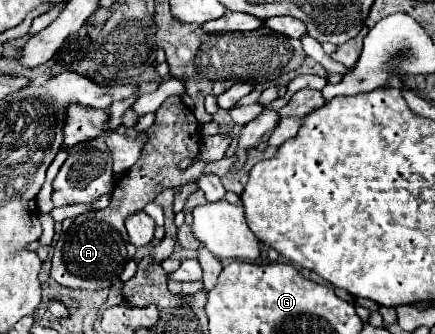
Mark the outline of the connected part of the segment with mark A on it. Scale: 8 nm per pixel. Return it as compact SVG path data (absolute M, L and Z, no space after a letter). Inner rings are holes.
M173 95L173 97L165 99L165 103L155 111L155 123L149 129L135 131L137 121L139 121L139 115L133 109L127 109L125 115L123 115L125 133L131 135L131 137L145 133L147 143L143 145L141 157L131 167L131 171L123 173L117 179L115 189L111 193L109 207L103 209L103 211L97 211L97 213L87 213L87 215L77 217L73 221L71 229L67 233L63 233L61 239L55 243L51 277L57 283L61 283L63 287L105 289L105 287L111 287L115 281L119 281L119 275L121 275L125 263L131 261L133 255L135 255L135 247L131 245L129 235L125 231L125 219L131 217L137 211L143 211L143 207L149 201L153 201L163 189L181 187L181 185L187 185L187 183L197 183L199 177L213 173L221 179L221 183L227 191L235 191L235 193L241 195L243 189L245 189L247 175L249 175L251 167L255 167L259 161L269 159L277 153L277 148L271 146L268 146L267 151L263 151L263 153L257 151L257 149L251 149L251 151L247 151L247 161L243 163L243 167L239 167L239 171L233 169L235 157L225 157L225 159L213 161L213 163L197 161L187 171L179 171L177 163L181 159L195 159L199 155L201 135L197 133L199 123L197 123L193 111L189 107L185 107L177 95Z

